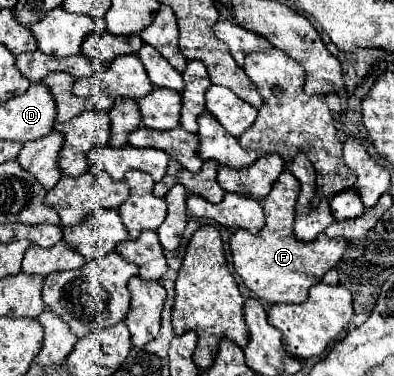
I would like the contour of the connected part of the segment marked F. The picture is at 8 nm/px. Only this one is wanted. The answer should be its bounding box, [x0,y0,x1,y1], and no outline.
[230,171,348,303]

